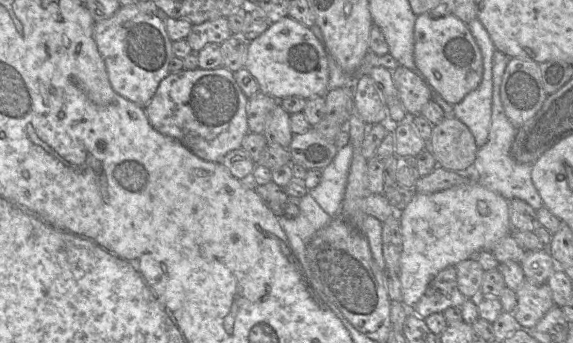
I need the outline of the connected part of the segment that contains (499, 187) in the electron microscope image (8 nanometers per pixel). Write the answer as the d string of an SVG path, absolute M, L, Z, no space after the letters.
M497 49L494 52L490 131L487 142L477 151L476 159L471 169L474 178L470 178L470 180L477 181L487 189L498 193L507 200L521 199L535 210L538 210L543 207L544 204L531 178L533 165L517 163L510 155L511 145L516 136L517 129L512 125L505 114L500 97L500 86L506 66L511 58L513 57L508 57Z

